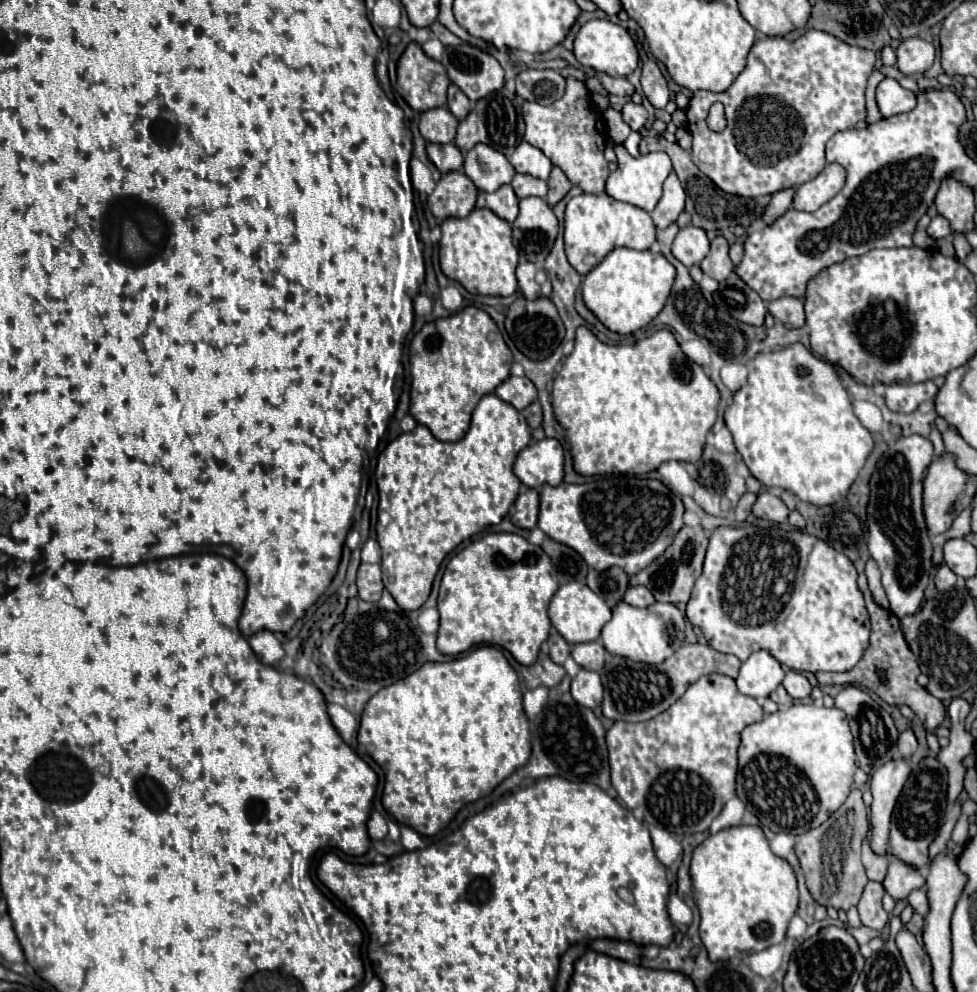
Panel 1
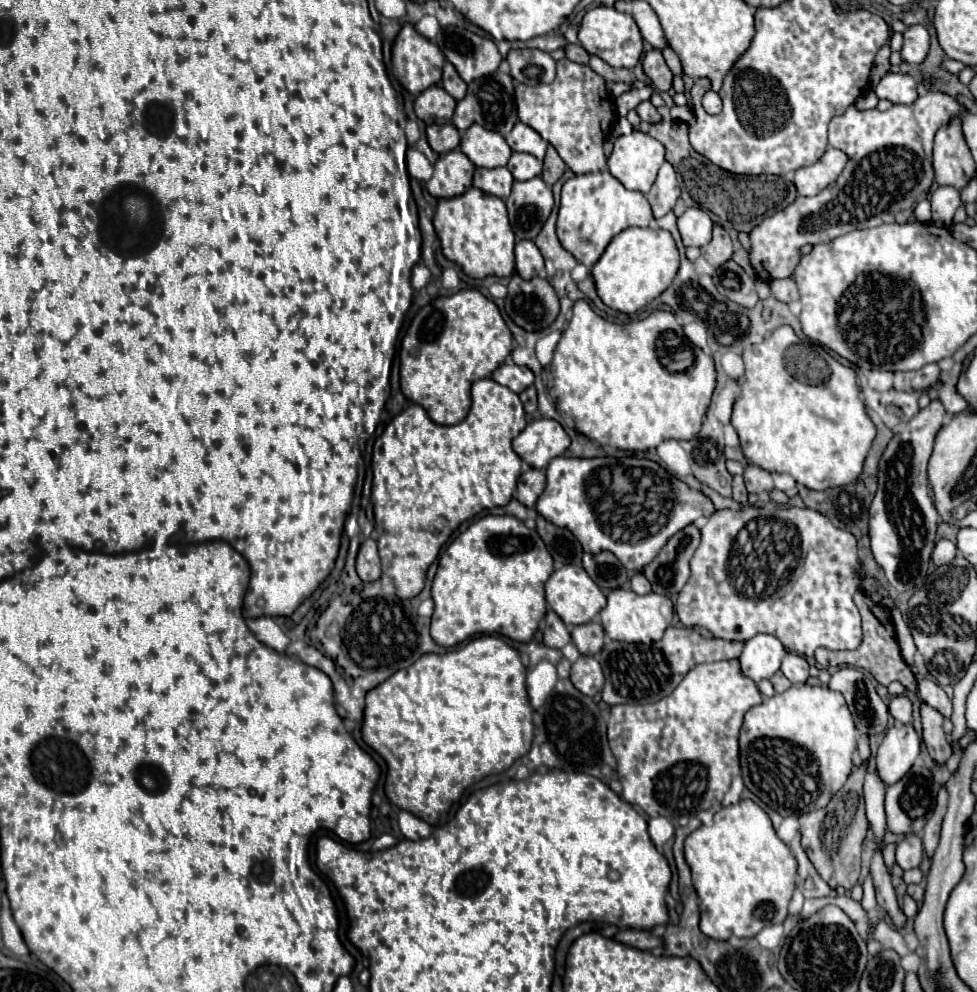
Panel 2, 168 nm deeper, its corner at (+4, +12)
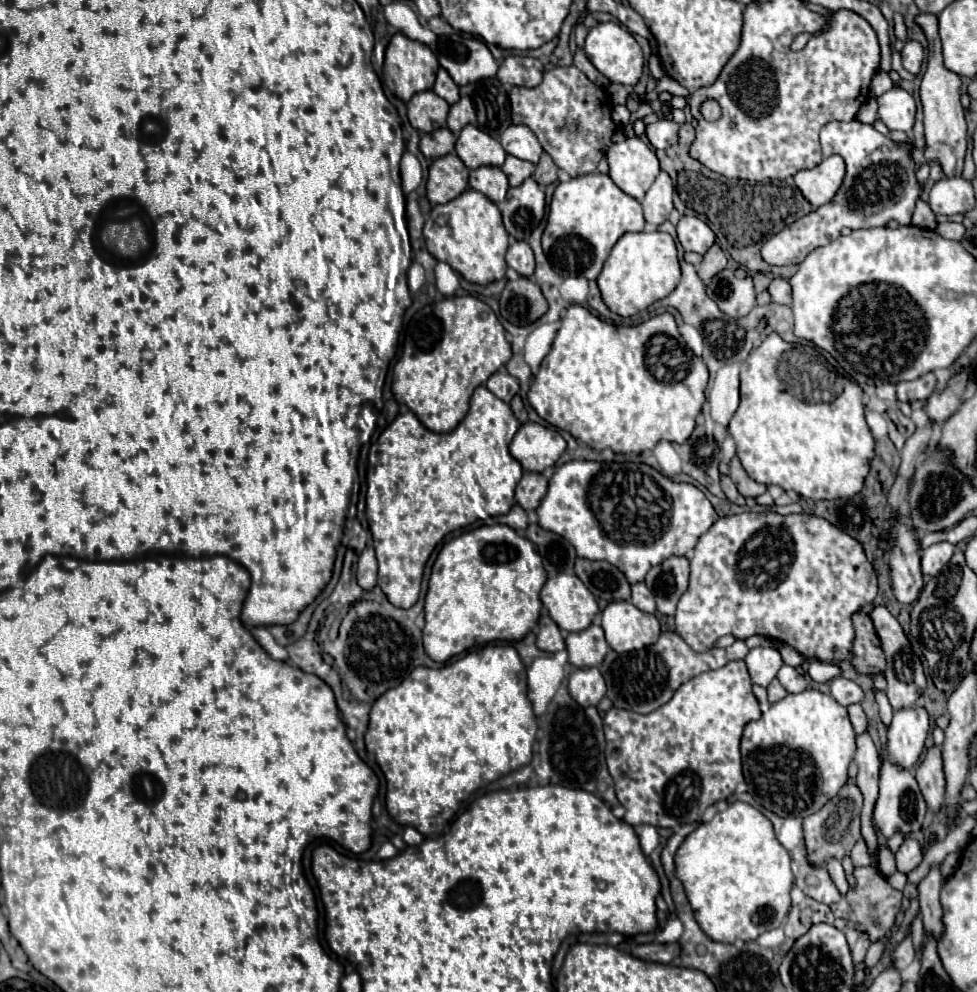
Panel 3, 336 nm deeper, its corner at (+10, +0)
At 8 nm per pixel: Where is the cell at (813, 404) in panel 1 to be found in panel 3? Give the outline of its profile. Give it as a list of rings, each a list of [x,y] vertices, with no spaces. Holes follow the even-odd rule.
[[[774,332],[768,334],[768,338],[740,366],[740,406],[730,420],[728,430],[738,448],[736,456],[750,478],[766,486],[778,484],[780,488],[794,490],[798,496],[810,500],[850,498],[858,494],[870,470],[870,458],[874,456],[874,438],[864,420],[862,388],[836,376],[816,346],[788,344]]]

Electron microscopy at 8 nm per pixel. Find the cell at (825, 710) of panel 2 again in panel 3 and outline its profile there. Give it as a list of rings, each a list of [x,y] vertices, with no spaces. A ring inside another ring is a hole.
[[[804,690],[800,694],[788,694],[786,698],[772,704],[758,720],[746,724],[740,752],[742,752],[742,772],[748,784],[748,792],[752,798],[774,812],[780,818],[806,818],[818,812],[830,798],[838,794],[838,790],[848,780],[848,766],[856,752],[854,730],[848,720],[848,712],[844,706],[838,706],[834,698],[822,694],[818,690]]]

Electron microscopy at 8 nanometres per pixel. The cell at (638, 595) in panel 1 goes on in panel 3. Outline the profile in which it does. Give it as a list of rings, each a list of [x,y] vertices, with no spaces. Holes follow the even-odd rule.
[[[644,582],[632,586],[632,598],[630,598],[630,602],[632,602],[636,608],[644,610],[644,612],[656,612],[654,596],[652,596],[652,592],[646,588]]]

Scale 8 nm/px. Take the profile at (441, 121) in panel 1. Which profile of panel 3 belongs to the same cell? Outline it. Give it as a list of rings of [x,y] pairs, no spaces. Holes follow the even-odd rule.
[[[426,90],[422,94],[414,94],[408,102],[408,120],[416,130],[428,134],[446,126],[448,110],[450,106],[442,98],[438,98],[432,90]]]

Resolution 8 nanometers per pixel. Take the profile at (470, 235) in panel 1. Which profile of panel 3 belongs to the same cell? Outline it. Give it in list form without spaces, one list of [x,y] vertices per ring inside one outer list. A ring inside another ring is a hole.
[[[466,190],[448,204],[434,206],[424,224],[424,238],[428,252],[436,260],[446,262],[472,284],[490,284],[506,274],[504,254],[508,250],[508,234],[502,226],[500,210],[476,190]]]

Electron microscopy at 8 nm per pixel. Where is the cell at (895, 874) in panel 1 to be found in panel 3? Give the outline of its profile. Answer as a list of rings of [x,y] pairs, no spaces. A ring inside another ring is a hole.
[[[906,838],[894,856],[896,856],[898,872],[908,874],[908,872],[912,872],[914,868],[920,866],[920,862],[922,862],[922,848],[920,848],[920,844],[916,840]]]

